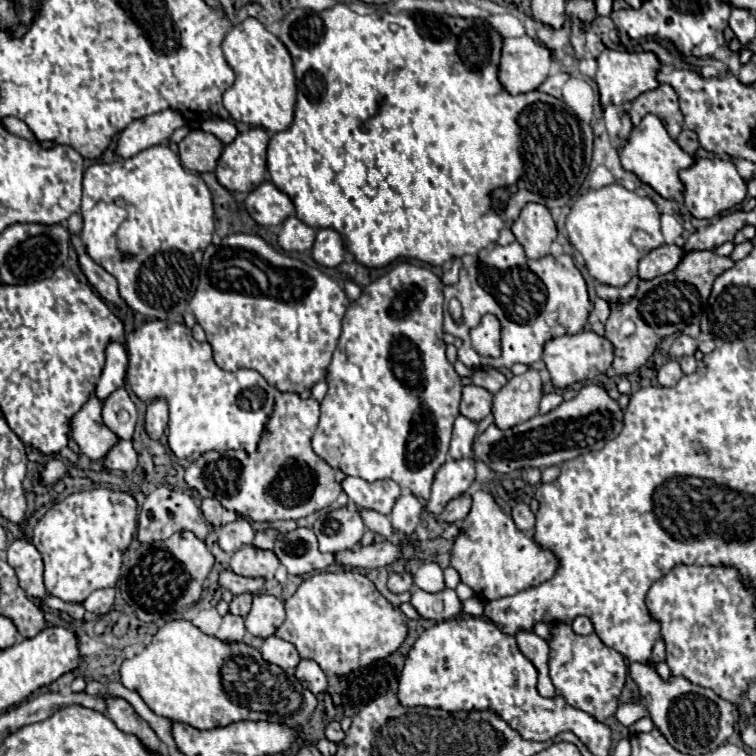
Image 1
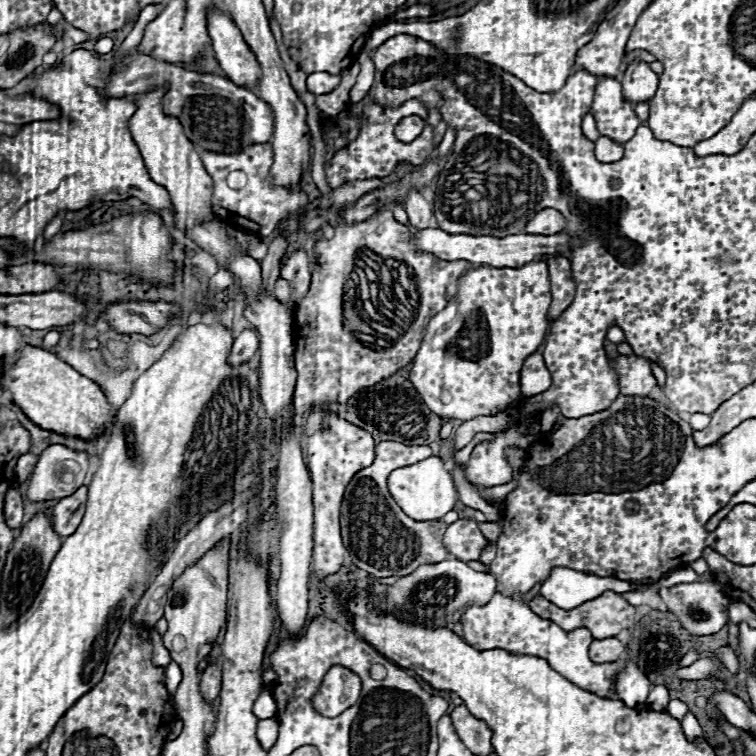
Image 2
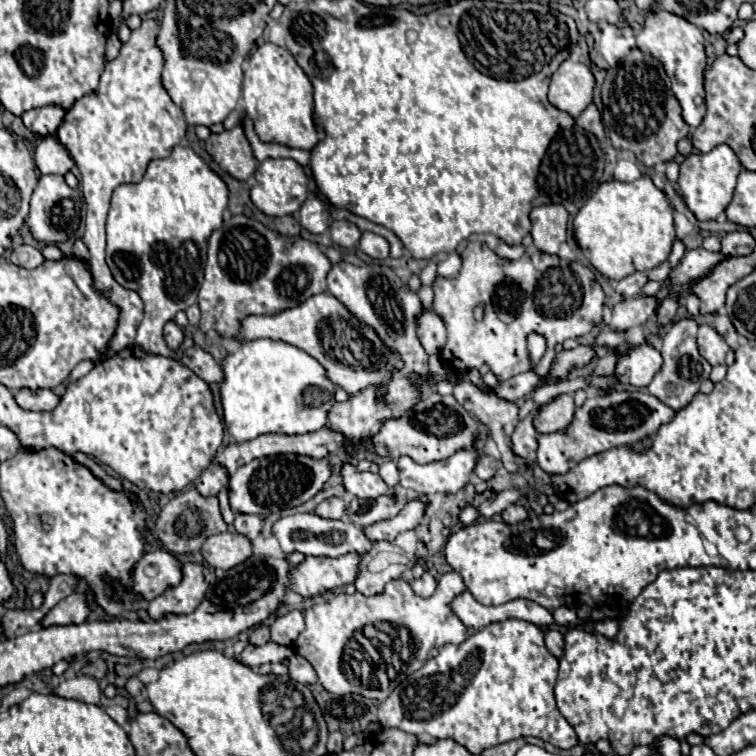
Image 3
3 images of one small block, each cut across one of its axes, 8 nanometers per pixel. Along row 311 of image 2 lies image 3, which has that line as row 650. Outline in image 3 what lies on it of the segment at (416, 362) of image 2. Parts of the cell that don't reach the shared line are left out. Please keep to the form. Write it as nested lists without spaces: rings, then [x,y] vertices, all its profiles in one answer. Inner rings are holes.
[[[524,620],[494,622],[458,646],[446,644],[438,656],[394,688],[378,708],[378,722],[418,738],[452,738],[472,754],[522,736],[536,736],[568,750],[578,738],[556,708],[556,676],[558,660],[548,652],[542,628]]]

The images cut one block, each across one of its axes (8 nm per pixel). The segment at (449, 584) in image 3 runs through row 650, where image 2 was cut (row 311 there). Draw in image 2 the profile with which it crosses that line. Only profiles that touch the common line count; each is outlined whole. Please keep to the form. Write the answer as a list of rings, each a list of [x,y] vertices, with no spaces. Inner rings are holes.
[[[388,206],[376,212],[376,216],[356,224],[338,220],[334,230],[334,238],[322,238],[314,244],[316,264],[312,268],[312,284],[296,308],[296,412],[304,406],[312,408],[332,402],[342,404],[362,388],[374,386],[406,366],[420,348],[428,320],[456,294],[458,276],[474,266],[466,260],[448,262],[436,258],[434,254],[418,252],[416,246],[406,240],[410,236],[410,228],[396,222]]]

